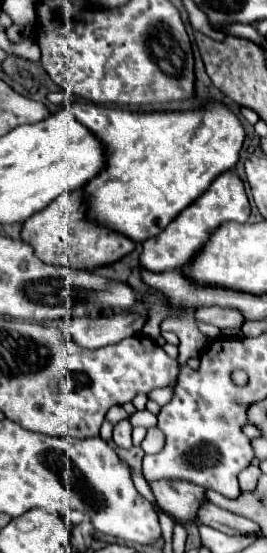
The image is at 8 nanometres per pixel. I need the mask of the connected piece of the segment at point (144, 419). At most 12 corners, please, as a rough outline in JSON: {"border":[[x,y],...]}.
{"border":[[148,410],[130,416],[132,426],[152,428],[156,416]]}

